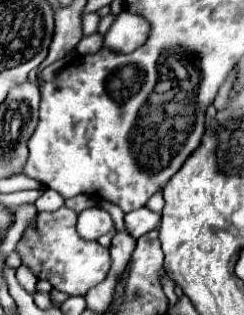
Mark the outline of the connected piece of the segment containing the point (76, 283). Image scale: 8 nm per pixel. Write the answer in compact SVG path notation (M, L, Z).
M61 207L55 213L39 213L37 219L25 229L17 251L21 259L39 279L47 279L55 289L67 295L85 295L89 289L99 285L111 267L109 249L101 247L97 241L83 241L77 231L77 213Z

